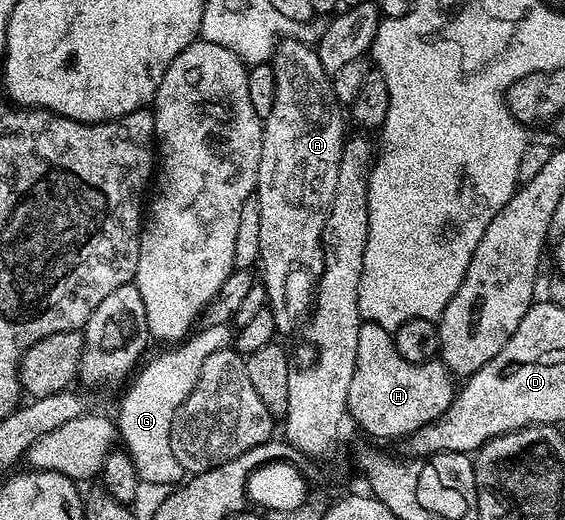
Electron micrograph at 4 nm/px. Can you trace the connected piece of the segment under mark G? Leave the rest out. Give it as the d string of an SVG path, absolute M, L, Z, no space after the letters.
M230 324L196 328L182 343L168 348L171 349L168 353L159 354L134 374L135 382L119 405L117 433L122 444L123 441L127 444L124 445L125 452L133 459L140 481L165 483L175 487L184 480L185 470L181 463L177 463L177 455L173 455L171 446L173 415L179 410L189 391L193 391L193 387L197 385L205 359L209 359L213 351L228 348L232 341L233 329Z

